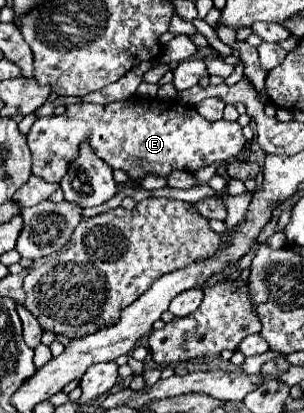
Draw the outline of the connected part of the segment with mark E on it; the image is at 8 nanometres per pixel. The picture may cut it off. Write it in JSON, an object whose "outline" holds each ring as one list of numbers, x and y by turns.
{"outline":[[128,99,108,105,76,103,68,105,62,115,36,119,28,133,28,147,32,155,32,173,60,183,72,161,78,159,80,145,88,141,92,151,112,169,122,169,130,179,144,179,146,175,168,177,172,171,198,171,208,165,228,161,242,151,246,139,242,127,234,121,206,121,190,105,178,101]]}

